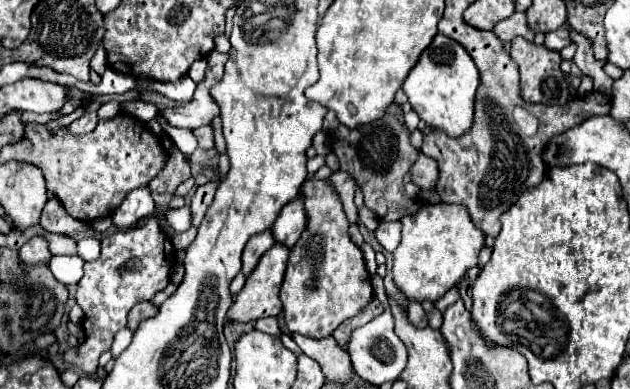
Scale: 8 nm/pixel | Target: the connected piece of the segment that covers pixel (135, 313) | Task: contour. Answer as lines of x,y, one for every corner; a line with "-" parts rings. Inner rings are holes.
141,301
141,303
137,303
137,305
129,311
129,323
127,323
127,327
129,327
131,331
135,331
141,321
145,321
145,319
149,319
149,317
153,317
153,315
157,315
157,305
153,305
151,301

